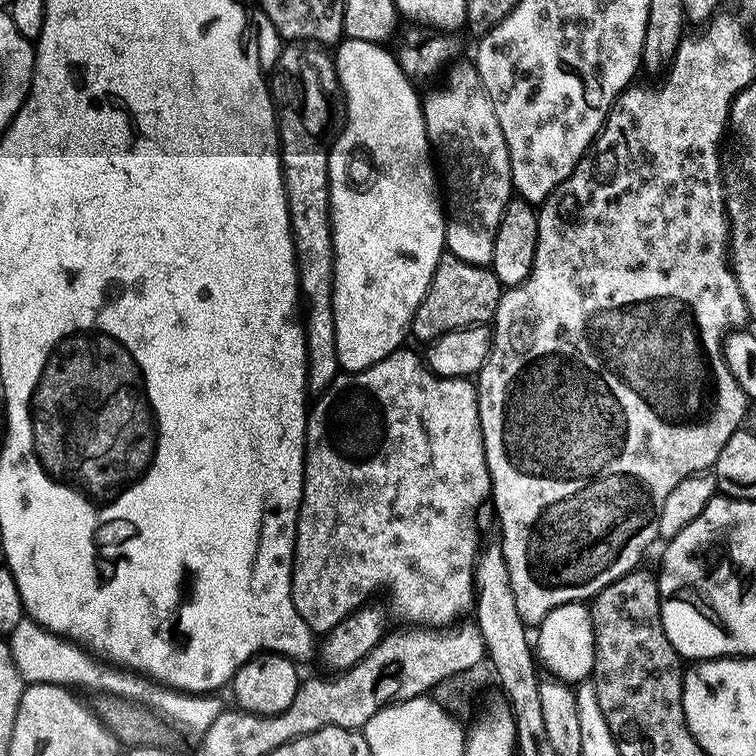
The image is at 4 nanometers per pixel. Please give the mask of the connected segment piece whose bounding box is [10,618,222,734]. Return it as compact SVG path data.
M31 618L24 619L10 637L10 647L14 666L25 685L53 684L59 688L79 689L84 686L96 690L98 694L121 696L123 700L132 700L135 704L143 704L149 711L156 713L163 721L169 720L177 724L184 732L203 733L209 724L213 724L220 716L222 705L216 701L215 695L189 696L182 692L171 691L139 674L121 670L101 662L93 653L81 645L55 636L46 631Z

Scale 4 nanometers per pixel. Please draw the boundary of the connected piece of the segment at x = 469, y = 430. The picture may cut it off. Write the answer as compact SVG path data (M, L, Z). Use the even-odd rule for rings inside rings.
M401 350L390 354L390 358L386 358L382 362L378 362L372 368L367 368L364 372L355 373L349 379L347 375L341 374L337 376L335 382L328 387L327 390L319 397L320 400L311 405L308 414L308 431L310 433L310 451L307 453L304 461L304 501L300 504L300 520L296 524L296 563L292 569L292 597L294 598L294 606L298 610L298 614L310 625L313 633L327 634L335 630L347 616L353 616L361 608L365 607L369 603L368 600L375 592L380 592L383 588L388 588L388 592L392 595L392 608L396 611L396 616L400 620L405 620L405 625L419 626L421 628L434 628L442 629L455 625L457 622L463 621L464 616L473 611L477 605L476 600L476 565L482 555L482 547L480 548L480 511L484 508L484 503L489 503L490 497L493 495L492 475L488 473L488 462L483 458L477 458L472 460L472 436L474 438L480 436L480 394L477 385L473 383L471 379L465 378L463 380L441 380L432 372L428 371L428 365L423 359L420 360L414 353L408 352L409 350ZM368 396L373 396L374 399L380 403L380 412L384 415L384 441L380 444L380 453L377 454L373 460L364 460L372 452L372 443L376 440L376 412L372 409L372 404L368 401Z

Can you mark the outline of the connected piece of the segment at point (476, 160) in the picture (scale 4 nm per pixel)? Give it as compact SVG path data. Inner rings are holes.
M469 61L459 64L451 67L442 90L425 97L424 121L446 197L447 251L462 258L462 262L487 268L494 258L496 235L506 206L514 198L512 159L480 72Z

